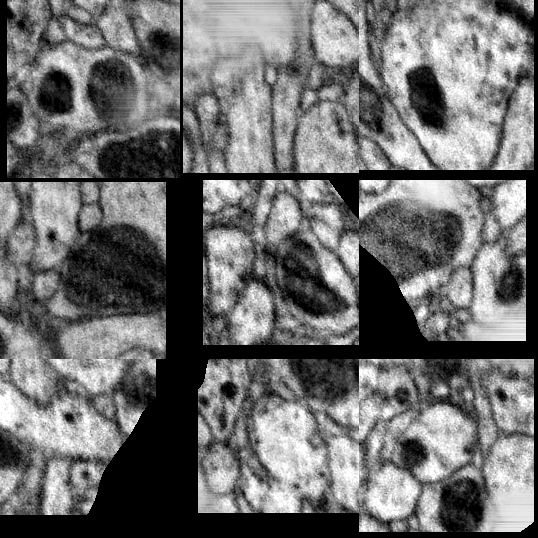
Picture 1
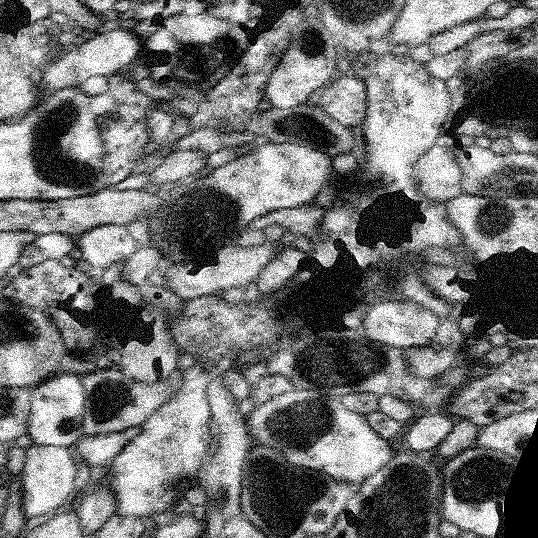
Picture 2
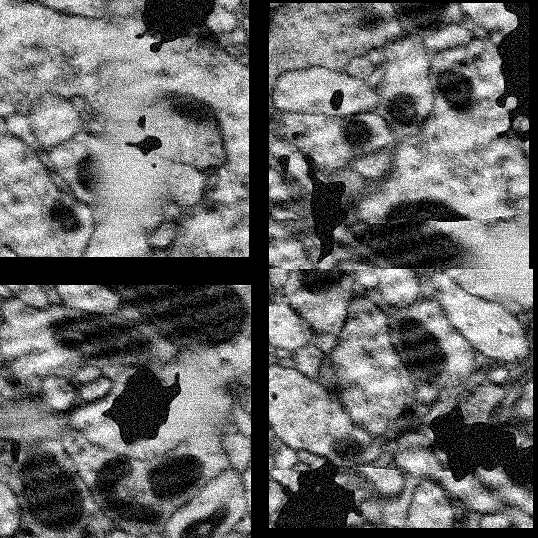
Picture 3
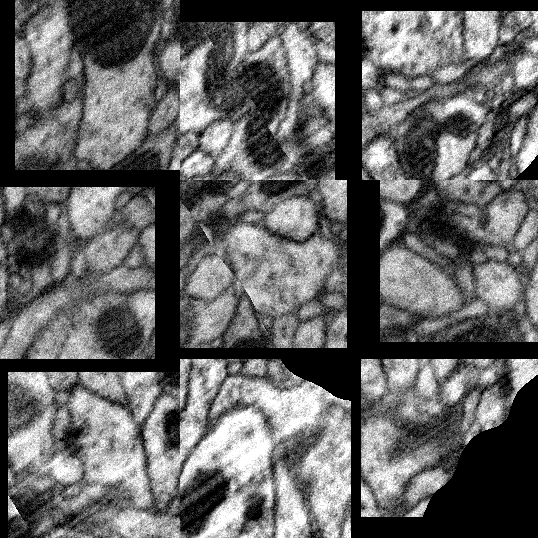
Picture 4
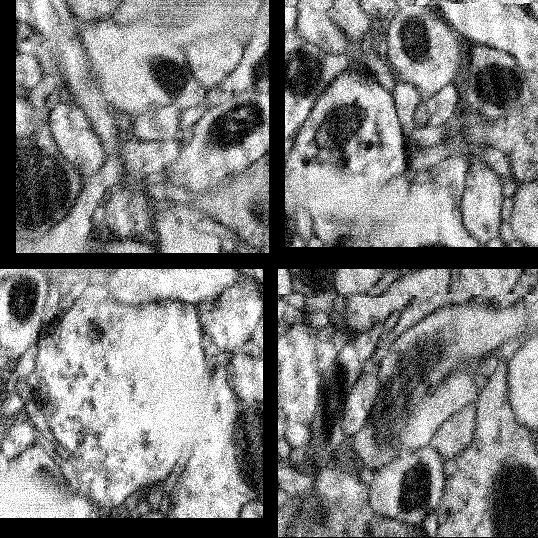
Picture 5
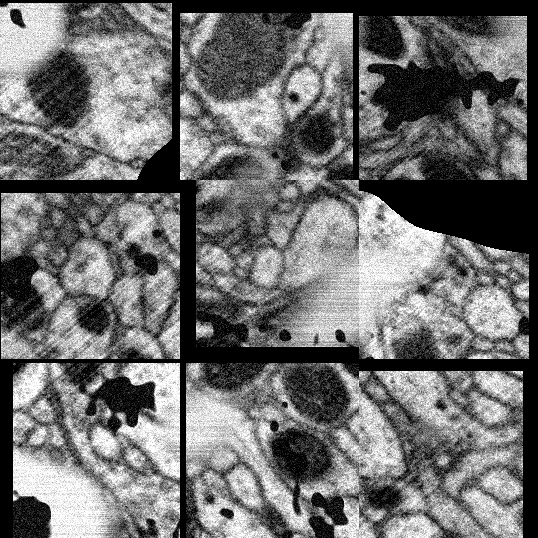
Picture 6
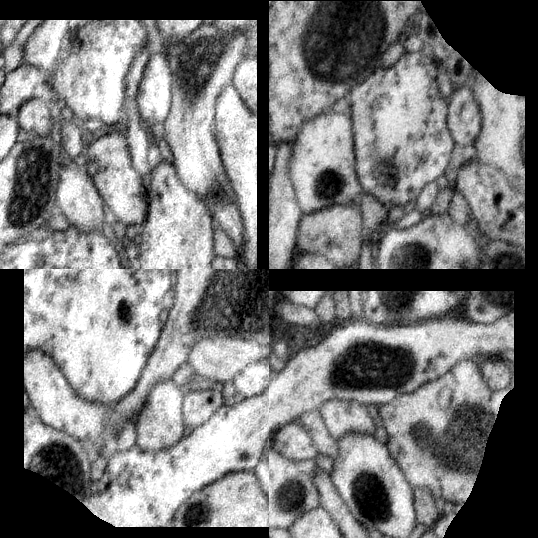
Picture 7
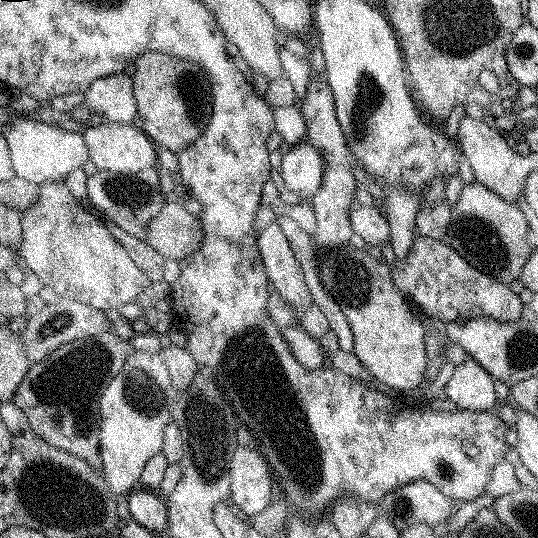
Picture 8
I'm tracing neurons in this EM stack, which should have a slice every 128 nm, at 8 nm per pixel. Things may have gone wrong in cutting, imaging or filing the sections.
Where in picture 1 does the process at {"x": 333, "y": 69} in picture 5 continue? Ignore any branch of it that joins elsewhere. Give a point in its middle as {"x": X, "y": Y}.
{"x": 358, "y": 485}

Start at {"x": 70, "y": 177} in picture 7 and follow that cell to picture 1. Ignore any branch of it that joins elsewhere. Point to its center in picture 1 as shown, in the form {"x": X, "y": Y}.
{"x": 251, "y": 322}

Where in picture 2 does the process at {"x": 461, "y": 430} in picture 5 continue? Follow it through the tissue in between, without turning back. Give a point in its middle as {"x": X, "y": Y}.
{"x": 437, "y": 174}

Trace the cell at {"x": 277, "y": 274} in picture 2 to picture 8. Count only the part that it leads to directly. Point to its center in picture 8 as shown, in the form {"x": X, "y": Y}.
{"x": 310, "y": 353}

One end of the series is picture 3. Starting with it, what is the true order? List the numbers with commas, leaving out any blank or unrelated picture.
3, 8, 2, 4, 6, 1, 7, 5

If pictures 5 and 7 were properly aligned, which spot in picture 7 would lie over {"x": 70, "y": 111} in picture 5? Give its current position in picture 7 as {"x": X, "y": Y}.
{"x": 256, "y": 386}

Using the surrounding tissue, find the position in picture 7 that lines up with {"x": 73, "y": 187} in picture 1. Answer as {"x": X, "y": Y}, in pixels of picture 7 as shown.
{"x": 237, "y": 232}

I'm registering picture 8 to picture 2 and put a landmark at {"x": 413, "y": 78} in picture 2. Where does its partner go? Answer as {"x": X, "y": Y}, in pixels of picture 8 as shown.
{"x": 504, "y": 460}

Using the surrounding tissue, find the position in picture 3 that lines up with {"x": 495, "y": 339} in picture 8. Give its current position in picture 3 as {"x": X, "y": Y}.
{"x": 321, "y": 305}

